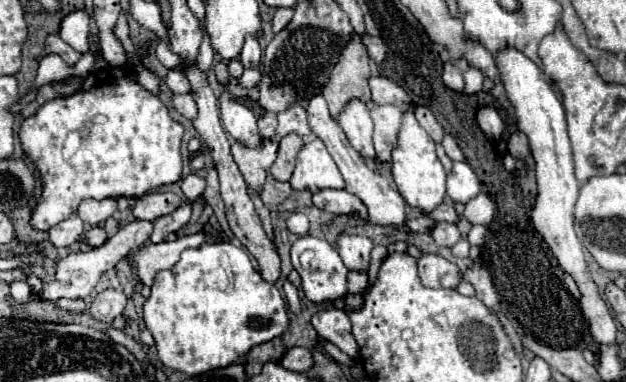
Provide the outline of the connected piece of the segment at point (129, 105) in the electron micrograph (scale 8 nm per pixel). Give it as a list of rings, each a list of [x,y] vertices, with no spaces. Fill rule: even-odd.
[[[105,68],[97,76],[87,76],[83,86],[63,98],[45,102],[35,116],[23,120],[19,130],[25,154],[35,162],[43,176],[43,196],[33,210],[31,226],[49,230],[77,210],[79,200],[85,198],[119,198],[141,196],[163,184],[173,184],[181,178],[181,138],[183,126],[177,124],[161,100],[143,90],[127,68]]]

